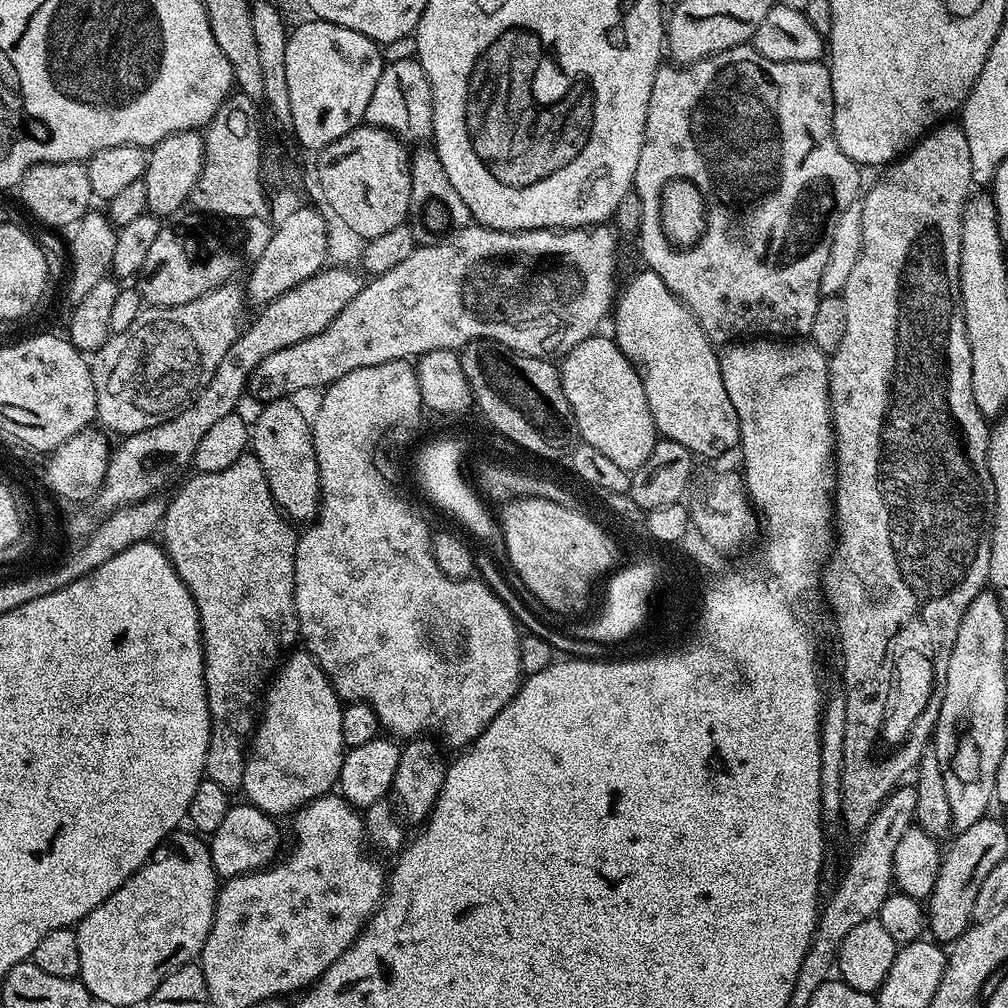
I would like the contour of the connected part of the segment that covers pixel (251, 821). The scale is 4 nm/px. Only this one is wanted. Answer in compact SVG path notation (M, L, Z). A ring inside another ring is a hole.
M233 803L218 830L210 834L208 849L217 877L245 876L248 872L259 872L261 868L269 867L281 855L280 828L276 824L279 823L273 817L250 803Z

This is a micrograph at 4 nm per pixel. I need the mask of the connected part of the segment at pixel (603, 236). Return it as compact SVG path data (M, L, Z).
M475 222L469 223L469 225L469 228L457 227L451 236L447 236L438 244L418 246L412 251L410 258L398 262L398 266L394 266L394 270L386 270L373 275L369 279L372 281L369 284L367 281L361 287L360 293L347 304L342 310L342 314L338 314L338 318L334 318L334 322L330 322L330 326L326 326L326 330L322 330L302 342L294 342L292 346L286 346L282 350L274 350L274 354L262 358L260 365L252 371L252 377L248 380L248 388L252 390L256 388L256 396L260 402L283 400L295 397L297 395L295 392L304 392L307 388L323 390L338 378L350 374L350 370L385 364L391 360L419 358L425 356L430 350L442 350L443 348L459 350L472 340L495 340L504 348L508 348L512 352L521 352L524 356L556 358L561 354L567 354L574 346L578 346L578 342L597 335L601 331L600 323L603 322L607 312L609 315L616 292L614 288L616 286L617 233L607 223L590 228L535 228L529 232L503 232L493 228L481 228Z

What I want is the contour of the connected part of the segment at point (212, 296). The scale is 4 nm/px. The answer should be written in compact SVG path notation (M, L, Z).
M229 282L210 290L210 294L202 294L202 298L194 298L194 302L186 302L186 306L145 307L138 318L126 326L126 330L113 332L90 360L99 427L105 433L117 432L117 437L123 438L150 430L150 426L158 426L176 415L206 382L210 382L214 370L218 370L218 362L222 362L226 350L230 350L240 335L240 315L244 312L244 304L245 289L241 285L239 288L236 282Z

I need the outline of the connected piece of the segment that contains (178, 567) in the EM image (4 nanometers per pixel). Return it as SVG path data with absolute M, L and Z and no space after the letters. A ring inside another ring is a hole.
M245 454L238 457L228 469L218 470L216 473L197 471L193 475L177 490L176 497L172 501L170 499L167 501L162 525L162 536L164 532L162 547L164 553L168 555L168 561L174 566L178 578L182 578L182 582L190 590L190 594L198 606L200 640L204 643L206 698L208 699L208 709L212 715L212 721L210 722L210 742L206 750L204 774L207 779L218 782L218 786L229 790L235 790L235 788L236 790L240 790L244 787L246 749L249 747L250 737L254 732L254 717L257 715L258 705L262 700L262 693L265 691L270 677L277 671L282 657L293 647L291 644L294 642L297 643L298 633L300 631L298 618L294 610L294 554L296 553L297 533L295 531L292 532L293 525L274 502L274 498L270 494L270 486L266 482L266 474L262 470L262 466L256 461L255 456Z

